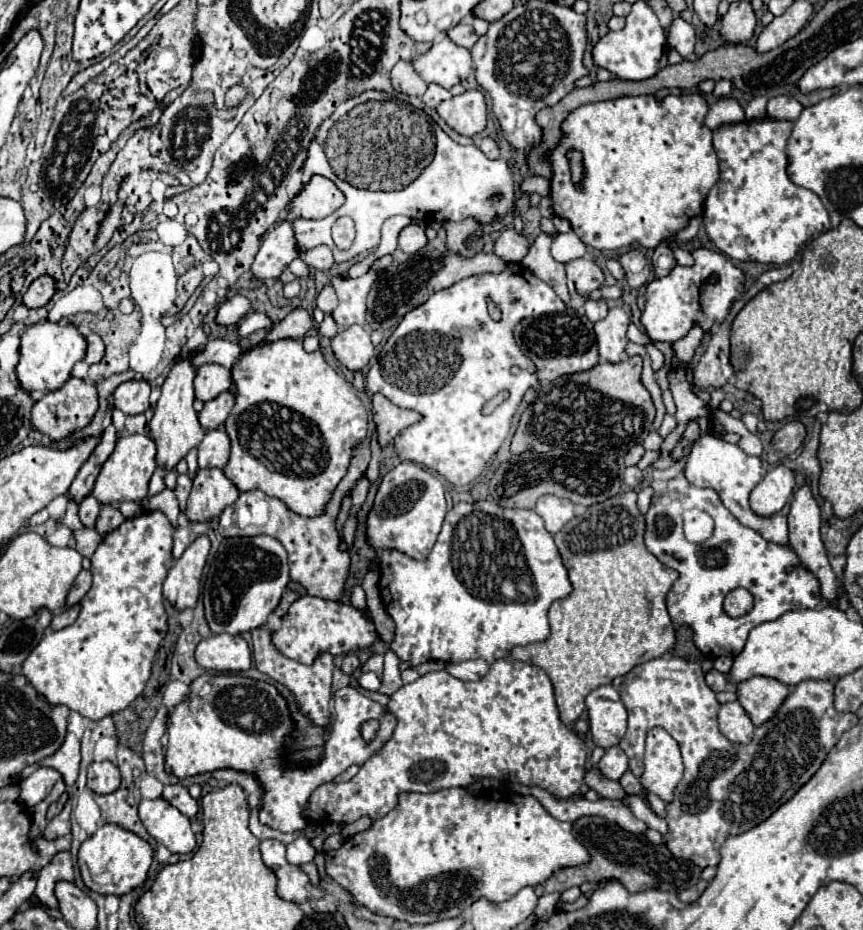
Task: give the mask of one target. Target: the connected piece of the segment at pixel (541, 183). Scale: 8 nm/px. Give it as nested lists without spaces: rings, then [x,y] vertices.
[[[524,177],[522,185],[520,185],[522,193],[538,193],[540,197],[546,197],[550,193],[550,183],[544,177]]]

